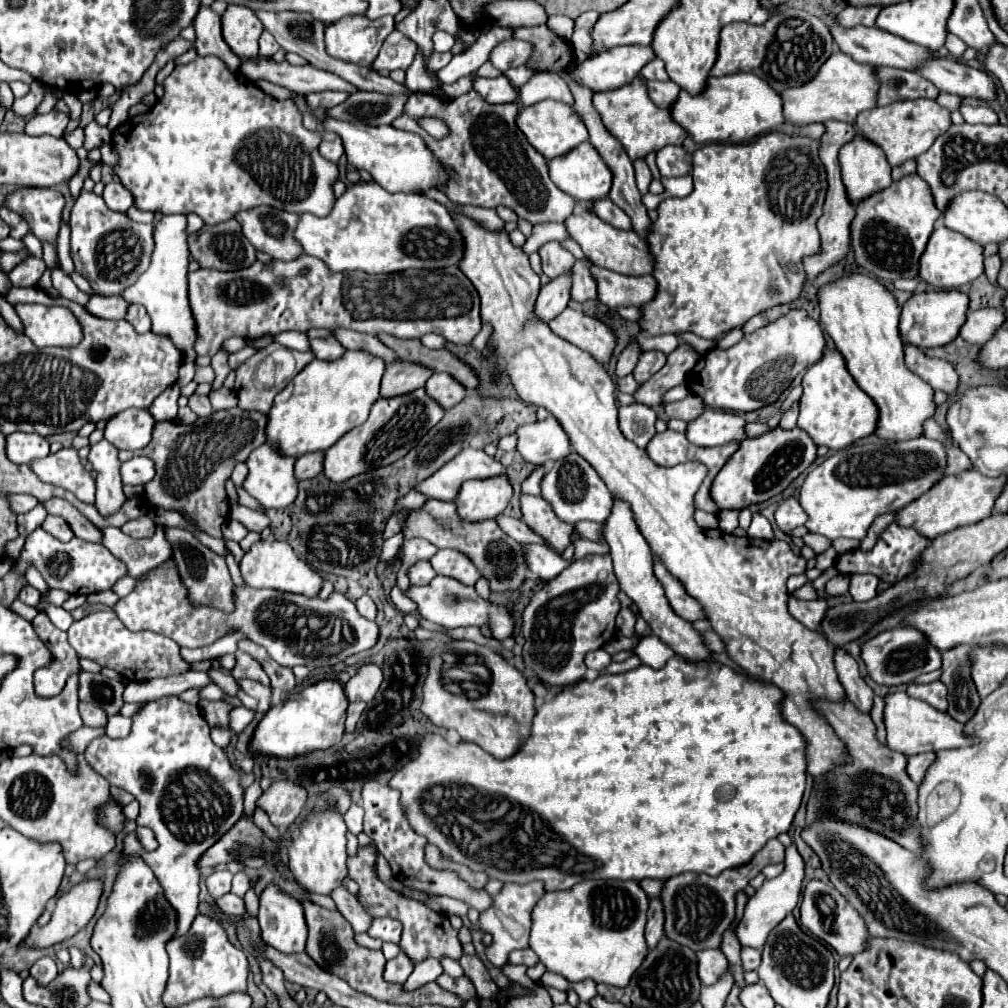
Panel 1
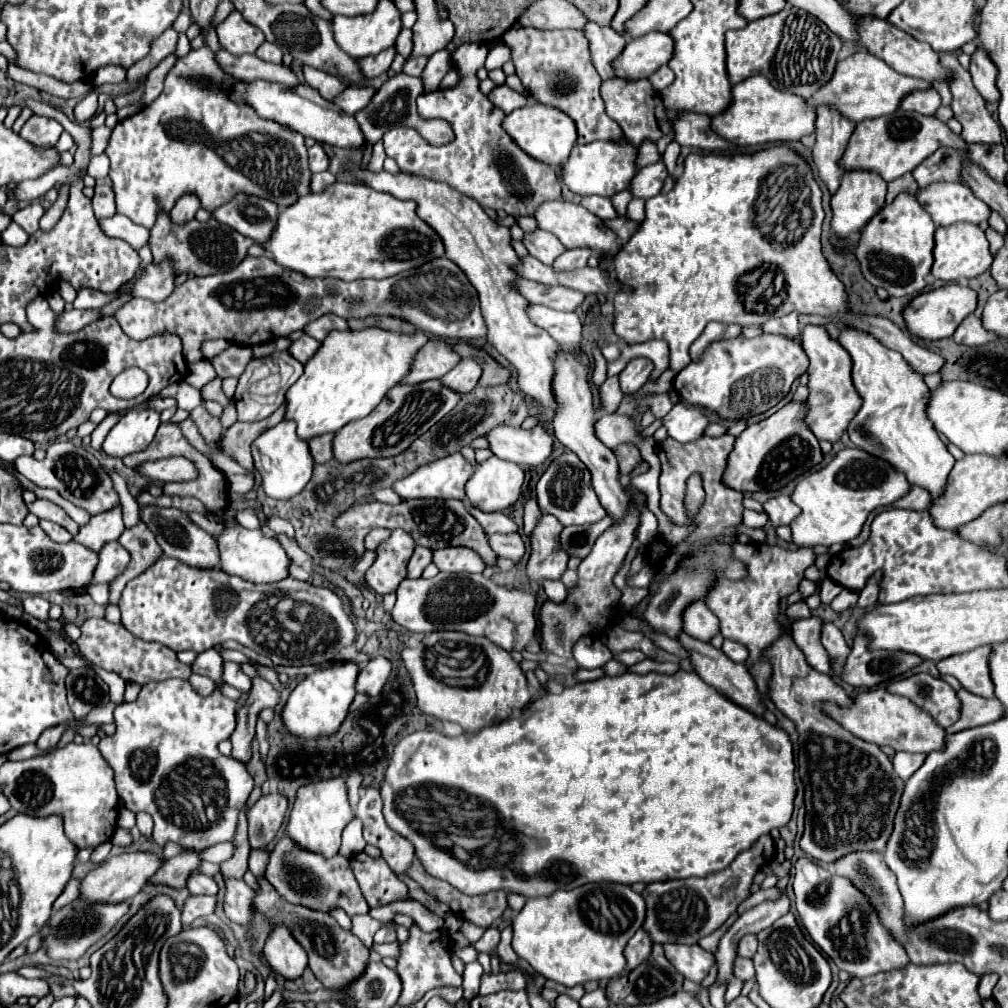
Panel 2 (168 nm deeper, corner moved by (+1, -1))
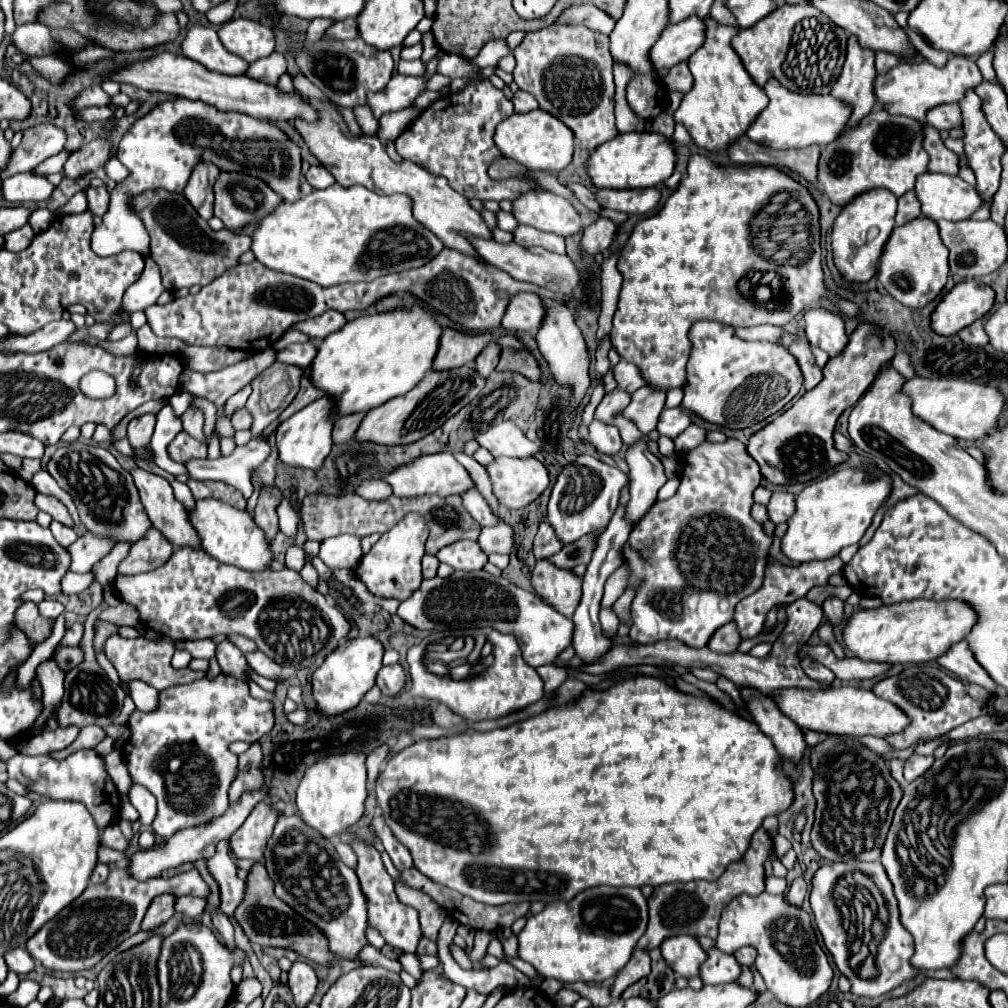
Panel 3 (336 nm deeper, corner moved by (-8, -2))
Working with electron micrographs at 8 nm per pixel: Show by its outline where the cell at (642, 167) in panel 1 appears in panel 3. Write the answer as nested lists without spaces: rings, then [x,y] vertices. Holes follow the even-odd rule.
[[[619,250],[611,254],[601,266],[601,288],[603,288],[603,300],[601,300],[601,316],[599,316],[599,330],[597,340],[601,340],[605,334],[611,332],[611,320],[617,306],[617,296],[621,288],[621,274],[617,272],[617,258]]]

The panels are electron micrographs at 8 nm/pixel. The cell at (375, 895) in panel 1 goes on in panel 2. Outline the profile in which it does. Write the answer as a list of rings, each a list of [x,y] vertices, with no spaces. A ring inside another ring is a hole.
[[[414,925],[410,929],[410,939],[408,943],[400,945],[402,955],[398,959],[398,977],[402,981],[402,995],[398,999],[400,1007],[408,1007],[414,1005],[416,1001],[420,1001],[430,989],[438,989],[438,987],[460,987],[462,985],[462,977],[454,971],[452,963],[450,963],[450,947],[448,947],[448,935],[444,931],[432,931],[432,933],[424,933],[420,931],[418,925]]]

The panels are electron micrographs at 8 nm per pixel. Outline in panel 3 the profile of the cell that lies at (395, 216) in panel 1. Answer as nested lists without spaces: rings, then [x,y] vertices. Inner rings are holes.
[[[335,182],[325,190],[313,190],[309,196],[303,196],[301,200],[293,204],[283,202],[277,208],[277,212],[273,212],[273,216],[267,216],[265,220],[261,220],[261,224],[253,230],[251,250],[255,252],[255,258],[267,268],[301,276],[321,286],[361,282],[361,280],[369,282],[385,274],[419,268],[421,264],[427,264],[431,258],[435,258],[443,250],[441,240],[433,232],[421,228],[415,222],[411,208],[413,208],[413,200],[405,194],[381,196],[361,186],[345,188]]]

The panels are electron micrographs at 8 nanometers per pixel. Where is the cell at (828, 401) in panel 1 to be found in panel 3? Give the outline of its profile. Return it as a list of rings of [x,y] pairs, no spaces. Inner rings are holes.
[[[811,308],[805,312],[805,322],[803,322],[805,334],[811,342],[811,346],[817,346],[829,354],[829,358],[839,356],[849,338],[845,334],[843,318],[835,316],[833,312],[825,308]]]

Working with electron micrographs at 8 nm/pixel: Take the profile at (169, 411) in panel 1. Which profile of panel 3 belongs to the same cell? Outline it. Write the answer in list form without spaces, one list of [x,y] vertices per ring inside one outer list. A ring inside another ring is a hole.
[[[177,392],[177,394],[169,400],[169,404],[171,404],[171,408],[173,408],[173,412],[175,412],[177,416],[183,416],[183,412],[189,408],[189,402],[191,402],[191,394],[185,394],[185,392]]]

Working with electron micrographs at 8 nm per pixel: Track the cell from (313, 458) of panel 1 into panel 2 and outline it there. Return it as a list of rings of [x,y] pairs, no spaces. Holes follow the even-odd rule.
[[[318,435],[316,439],[310,439],[310,451],[316,463],[328,463],[332,455],[332,439],[334,435]]]

